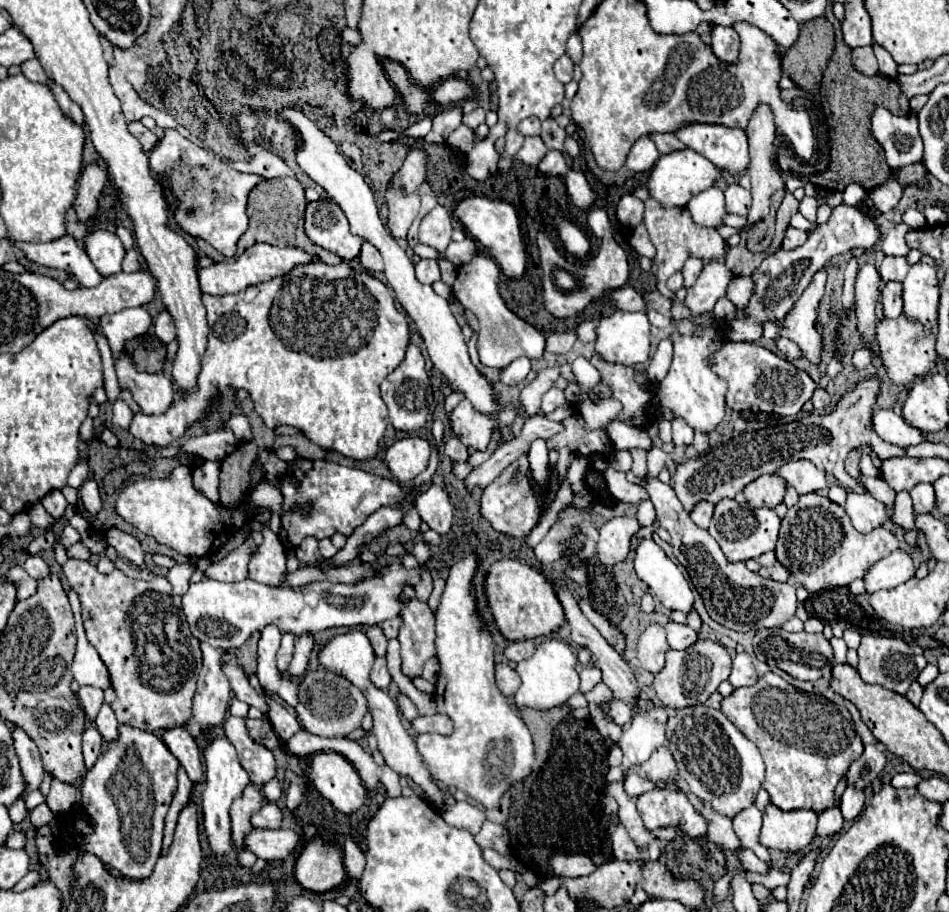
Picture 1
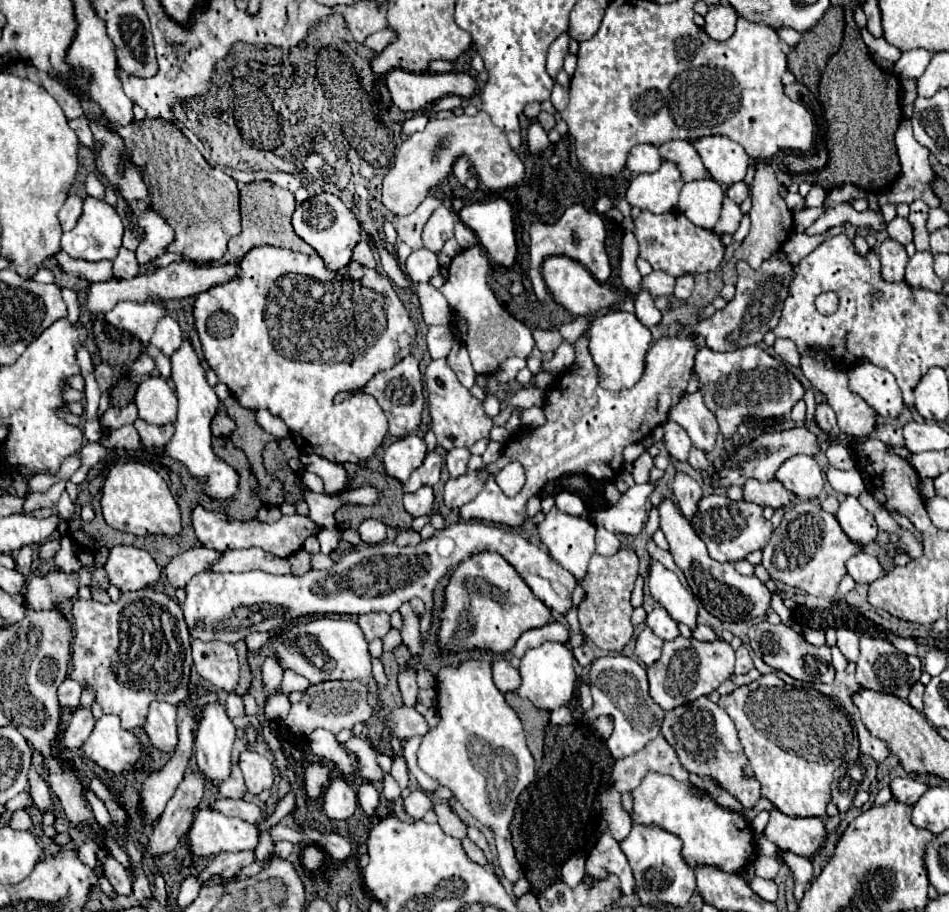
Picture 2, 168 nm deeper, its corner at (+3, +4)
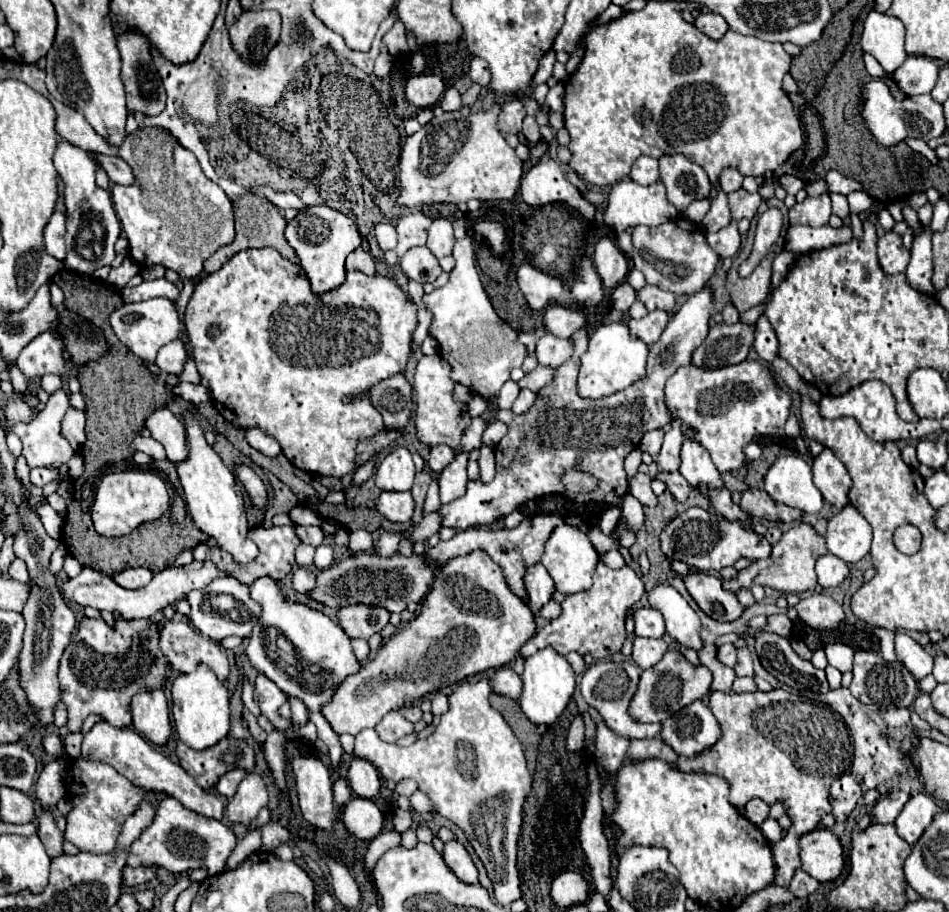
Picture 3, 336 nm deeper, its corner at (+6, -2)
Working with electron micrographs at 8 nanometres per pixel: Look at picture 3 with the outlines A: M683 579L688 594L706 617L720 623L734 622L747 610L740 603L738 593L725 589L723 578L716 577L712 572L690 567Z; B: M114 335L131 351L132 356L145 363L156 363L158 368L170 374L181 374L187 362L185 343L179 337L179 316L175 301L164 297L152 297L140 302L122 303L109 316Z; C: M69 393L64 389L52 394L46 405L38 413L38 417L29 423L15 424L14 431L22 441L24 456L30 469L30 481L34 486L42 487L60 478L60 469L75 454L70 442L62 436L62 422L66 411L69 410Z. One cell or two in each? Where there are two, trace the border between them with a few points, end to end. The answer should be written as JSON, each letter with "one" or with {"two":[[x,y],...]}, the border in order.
{"A":"one","B":{"two":[[179,338],[168,341],[157,352],[155,362]]},"C":{"two":[[31,469],[44,465],[50,468],[55,467],[59,470]]}}

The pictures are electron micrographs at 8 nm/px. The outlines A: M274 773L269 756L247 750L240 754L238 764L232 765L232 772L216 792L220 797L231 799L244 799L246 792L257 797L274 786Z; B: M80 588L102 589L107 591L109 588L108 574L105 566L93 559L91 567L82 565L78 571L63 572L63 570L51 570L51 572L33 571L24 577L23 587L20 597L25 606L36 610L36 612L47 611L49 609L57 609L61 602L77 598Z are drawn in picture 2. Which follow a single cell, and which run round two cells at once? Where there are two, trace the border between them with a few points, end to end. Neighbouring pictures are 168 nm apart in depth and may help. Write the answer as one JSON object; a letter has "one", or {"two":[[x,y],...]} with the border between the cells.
{"A":{"two":[[238,764],[243,778],[247,791]]},"B":"one"}

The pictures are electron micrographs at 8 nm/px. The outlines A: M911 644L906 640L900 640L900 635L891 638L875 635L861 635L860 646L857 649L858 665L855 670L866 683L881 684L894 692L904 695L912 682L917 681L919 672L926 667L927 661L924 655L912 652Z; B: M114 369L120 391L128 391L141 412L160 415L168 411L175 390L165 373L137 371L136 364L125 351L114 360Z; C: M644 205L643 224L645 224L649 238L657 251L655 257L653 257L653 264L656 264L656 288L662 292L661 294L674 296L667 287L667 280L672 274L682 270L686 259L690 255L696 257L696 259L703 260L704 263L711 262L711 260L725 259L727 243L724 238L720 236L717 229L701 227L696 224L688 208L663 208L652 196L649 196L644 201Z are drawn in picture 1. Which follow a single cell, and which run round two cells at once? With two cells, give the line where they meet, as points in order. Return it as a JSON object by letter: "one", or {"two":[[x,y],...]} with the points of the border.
{"A":"one","B":"one","C":"one"}

